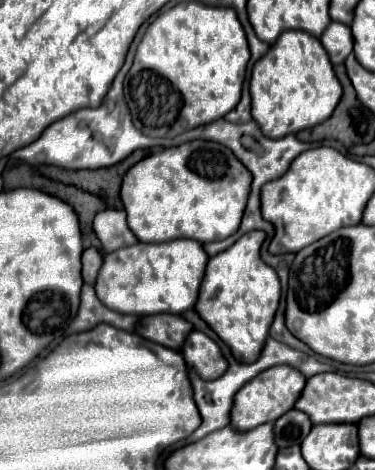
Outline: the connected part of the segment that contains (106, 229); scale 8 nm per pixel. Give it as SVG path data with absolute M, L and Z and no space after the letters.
M103 210L95 216L95 232L103 244L103 252L115 252L125 246L133 246L139 240L127 226L125 210Z

